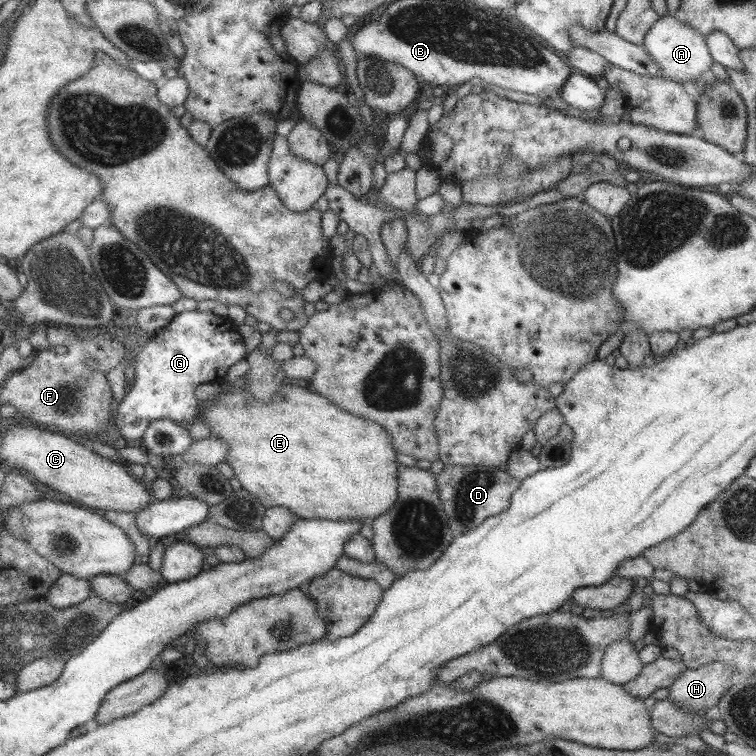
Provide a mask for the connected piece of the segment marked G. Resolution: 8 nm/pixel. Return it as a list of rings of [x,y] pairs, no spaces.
[[[197,309],[177,313],[169,324],[136,344],[131,347],[137,353],[134,379],[117,404],[114,418],[114,426],[125,441],[142,438],[151,421],[165,418],[179,423],[199,419],[201,402],[195,398],[195,386],[221,380],[229,366],[246,359],[237,325],[228,317]]]

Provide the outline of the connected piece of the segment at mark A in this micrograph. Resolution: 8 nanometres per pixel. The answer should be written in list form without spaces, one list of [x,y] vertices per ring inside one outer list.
[[[665,14],[649,27],[645,33],[642,47],[651,57],[651,61],[659,67],[662,72],[661,78],[685,85],[688,80],[709,75],[709,67],[713,59],[711,59],[711,53],[705,45],[705,38],[706,35],[701,35],[693,27]]]

